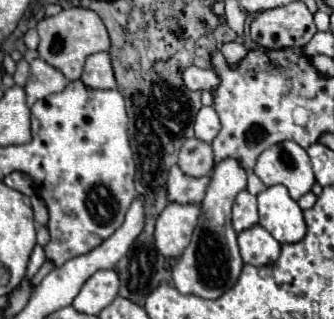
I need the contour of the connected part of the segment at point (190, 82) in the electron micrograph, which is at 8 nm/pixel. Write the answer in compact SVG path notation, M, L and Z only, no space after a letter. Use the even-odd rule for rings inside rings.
M188 66L182 70L182 80L188 90L214 90L218 86L218 76L212 70L202 70Z

